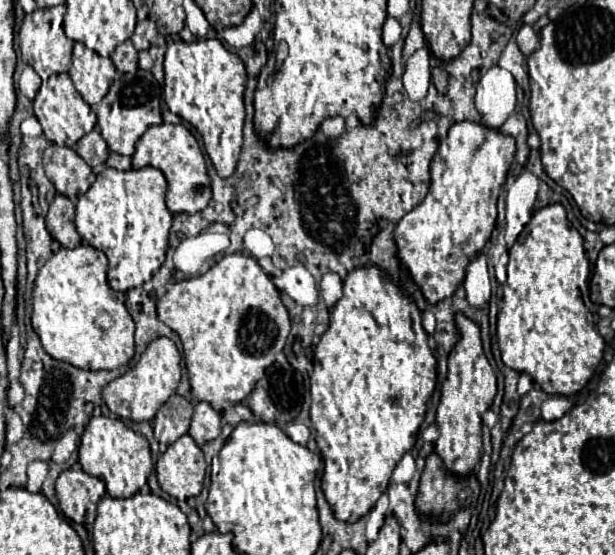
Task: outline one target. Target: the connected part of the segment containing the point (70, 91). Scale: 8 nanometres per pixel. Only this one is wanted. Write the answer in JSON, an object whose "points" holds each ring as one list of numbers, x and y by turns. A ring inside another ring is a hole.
{"points":[[56,74,50,76,44,84,40,86,36,98,34,98,34,114,38,122,42,124,44,136,58,144,58,146,76,146,76,142,88,134,94,124,96,124,96,114,90,110,90,106,82,100,82,96,76,92,72,80,68,74]]}

